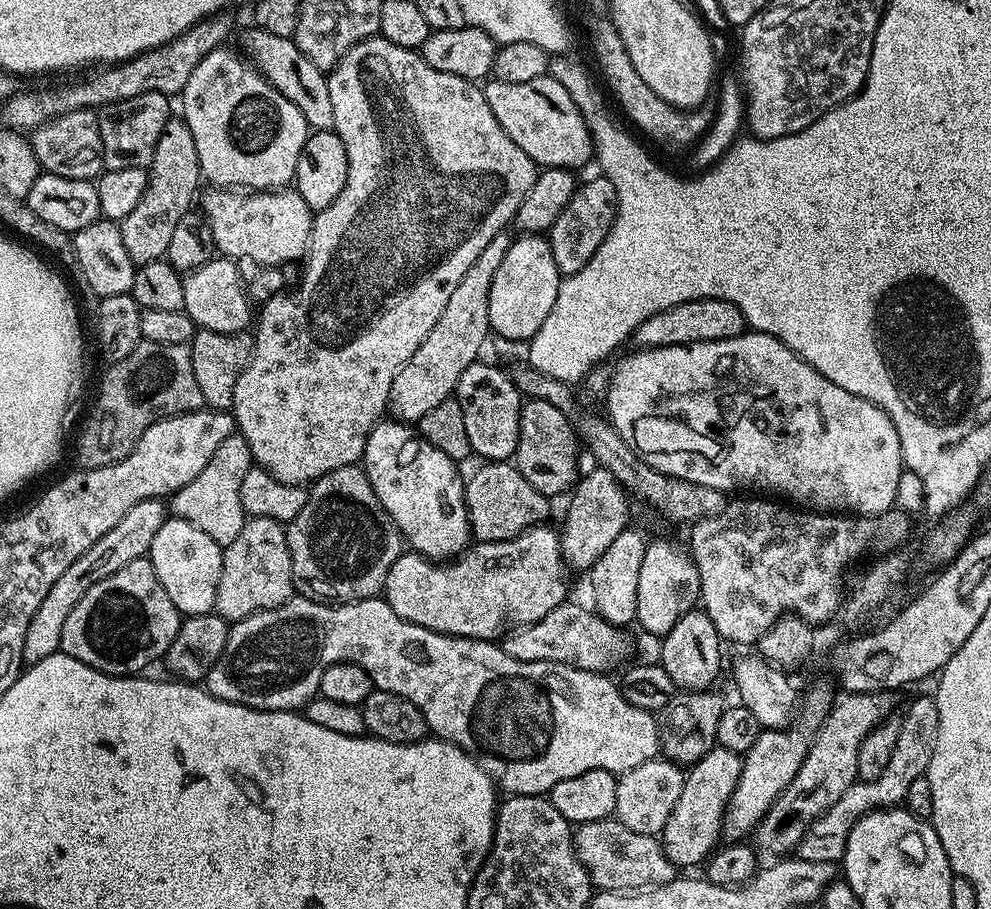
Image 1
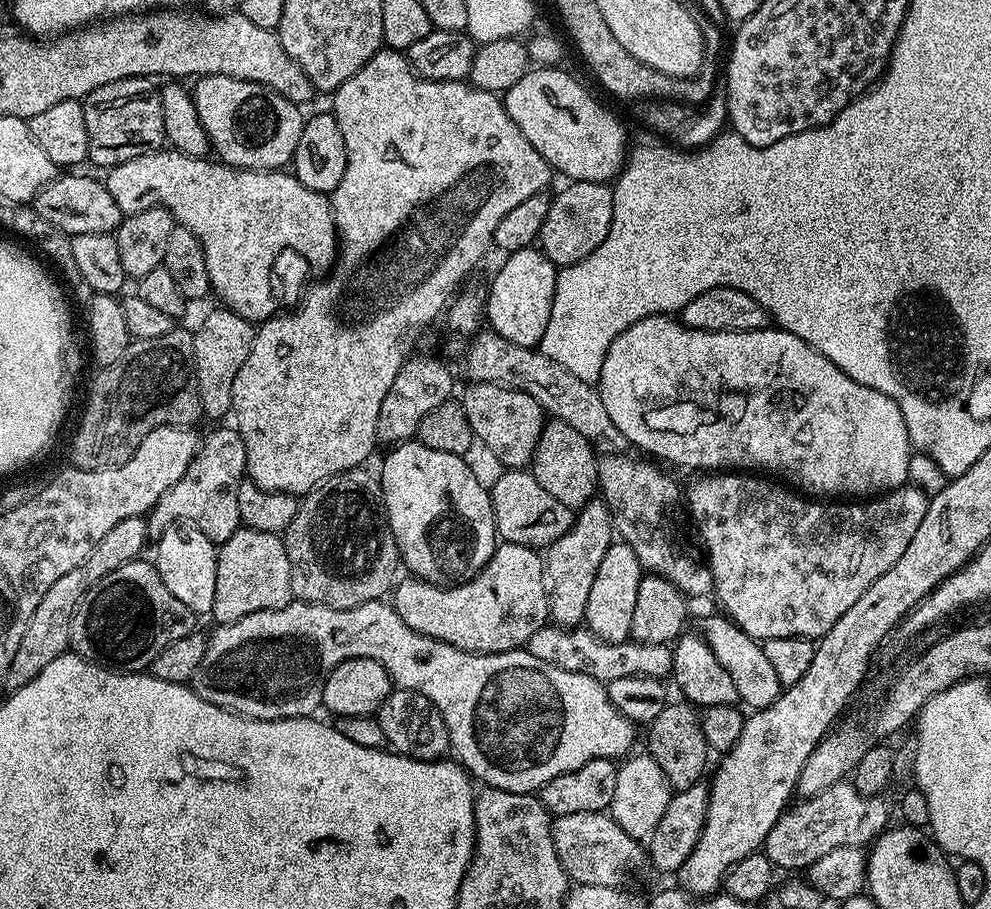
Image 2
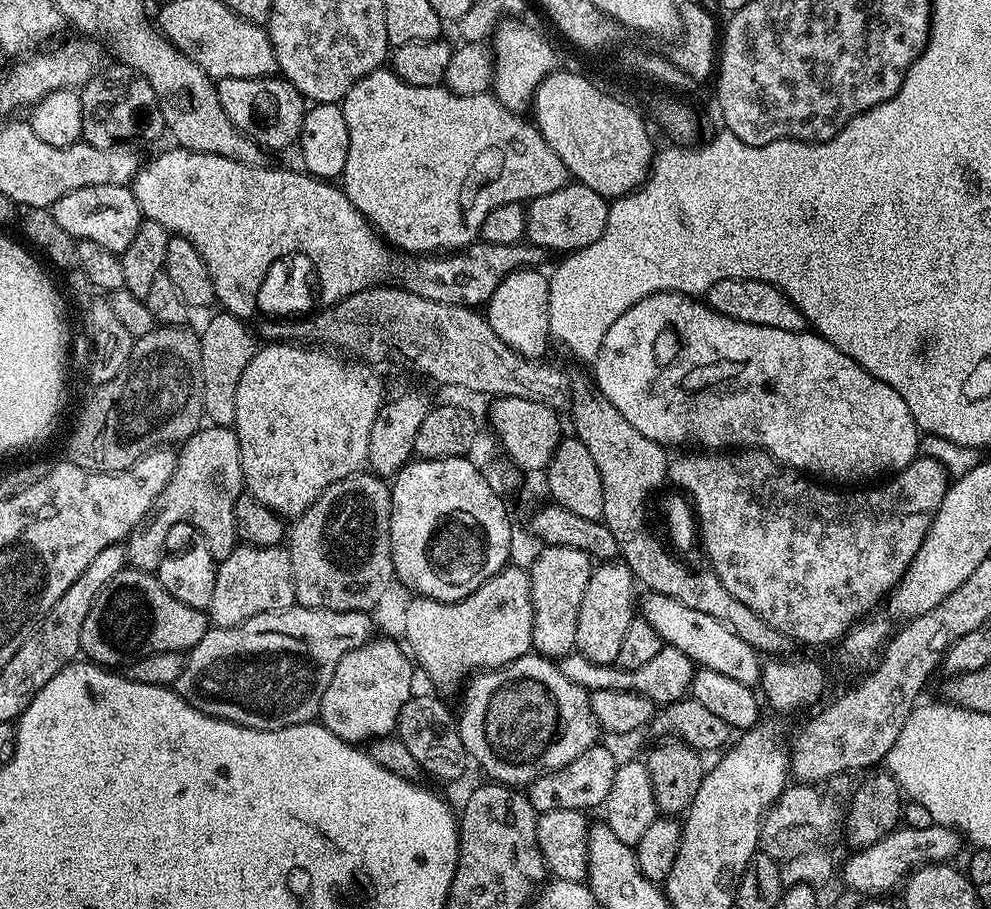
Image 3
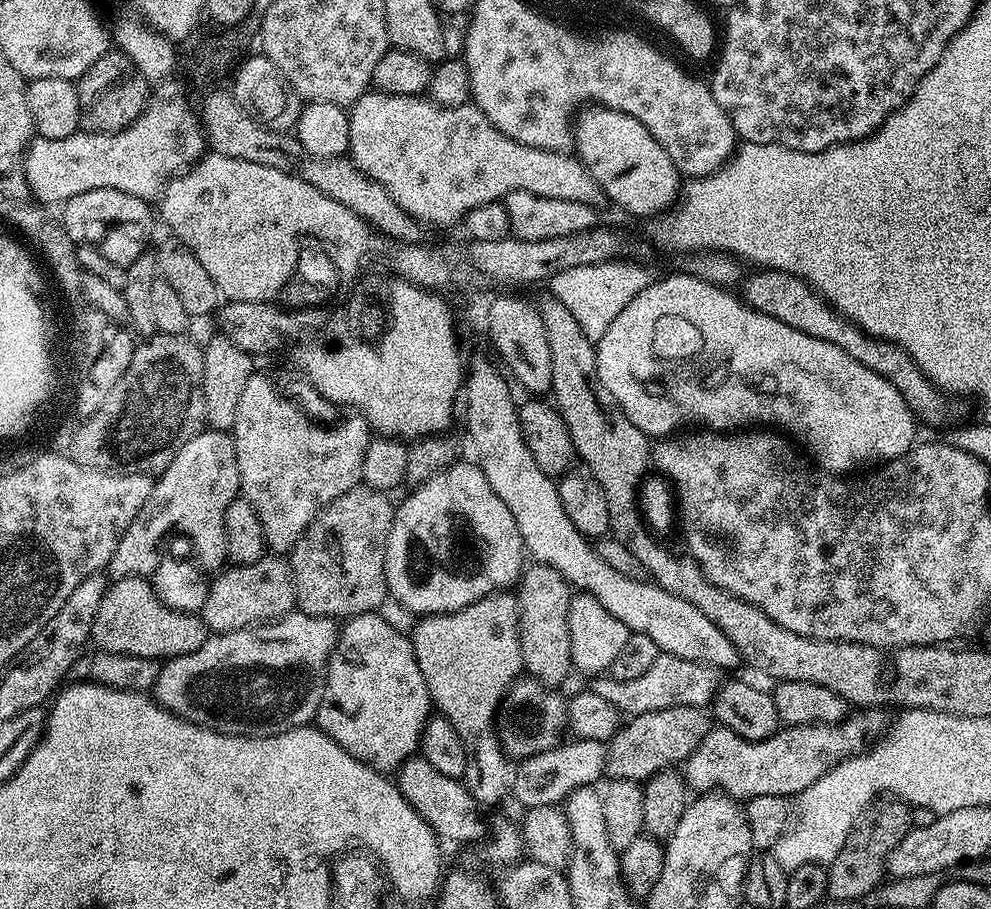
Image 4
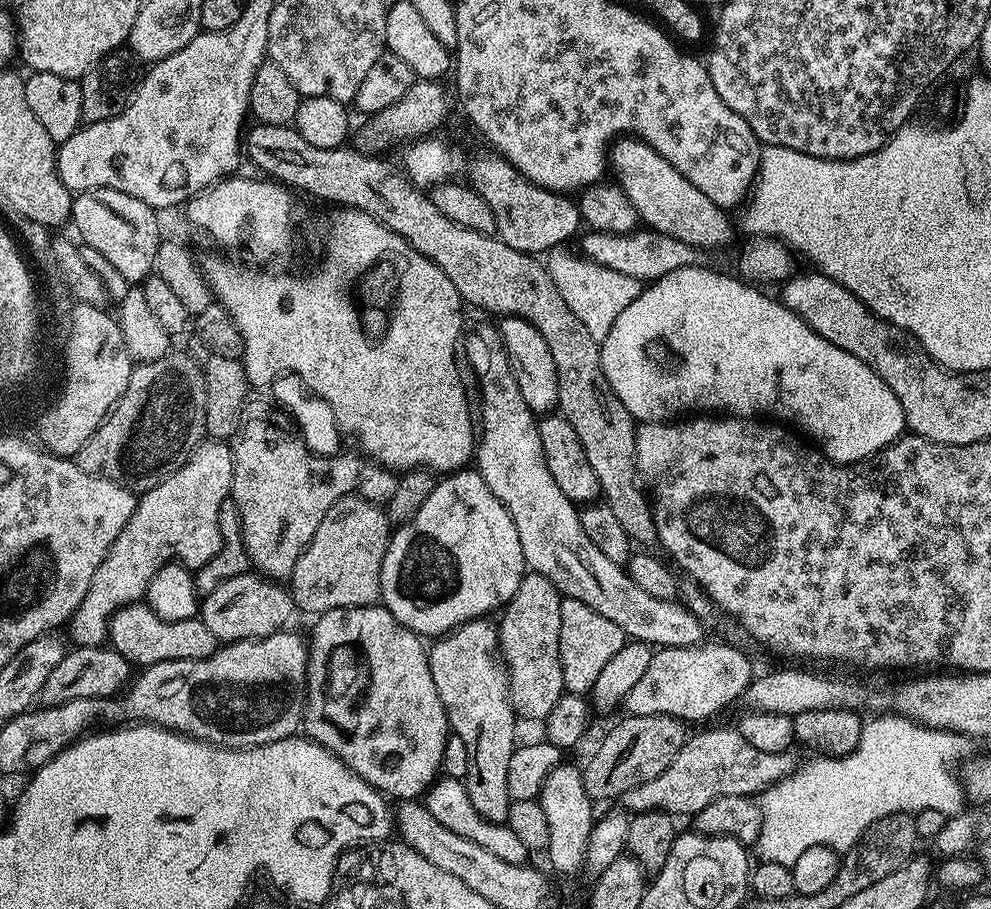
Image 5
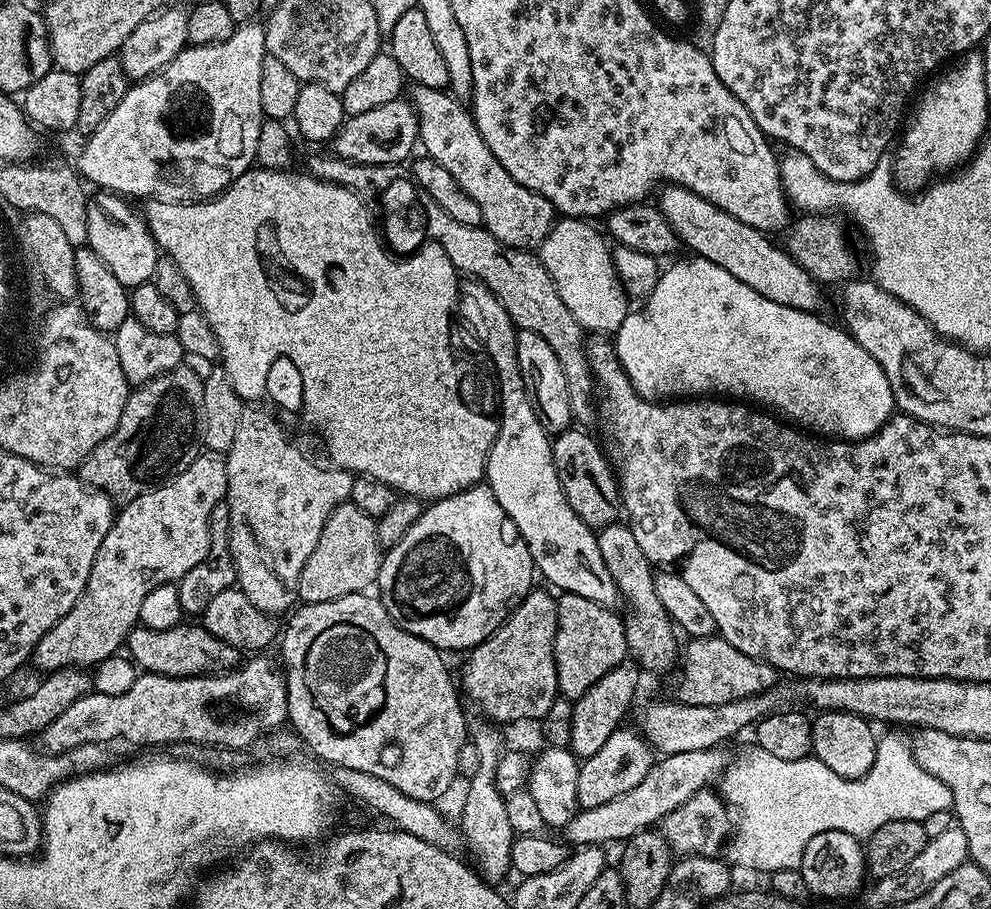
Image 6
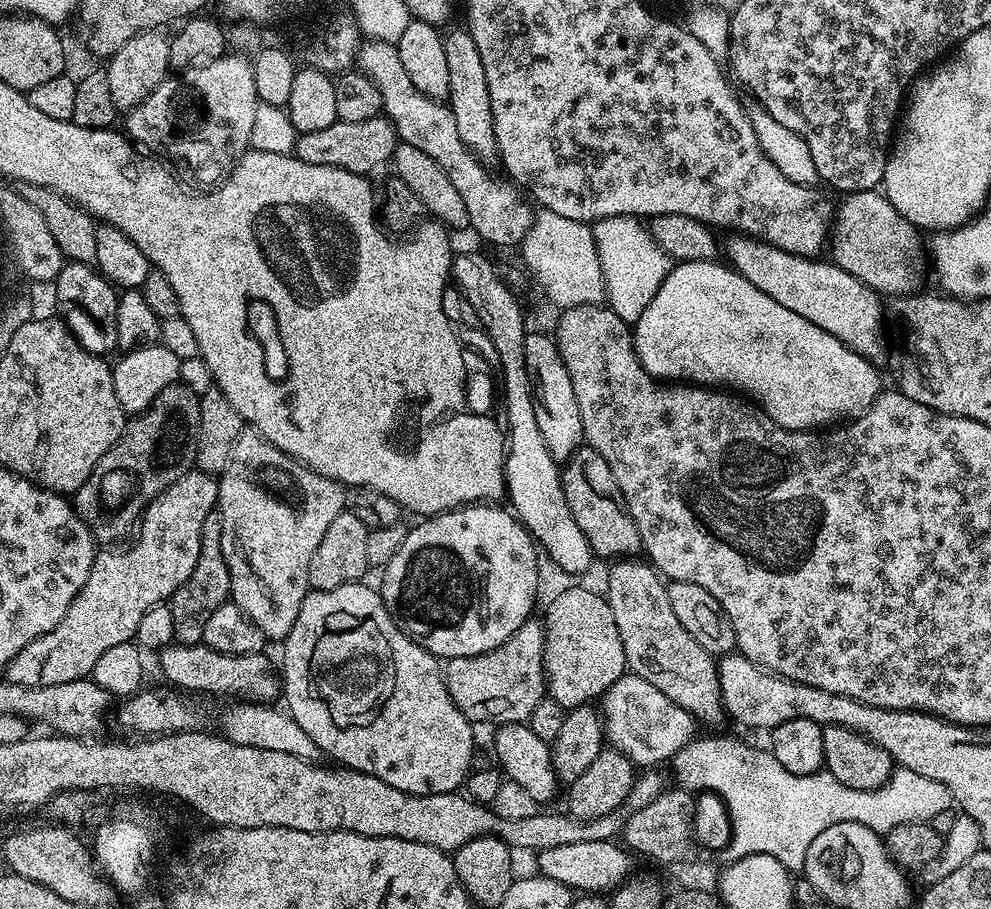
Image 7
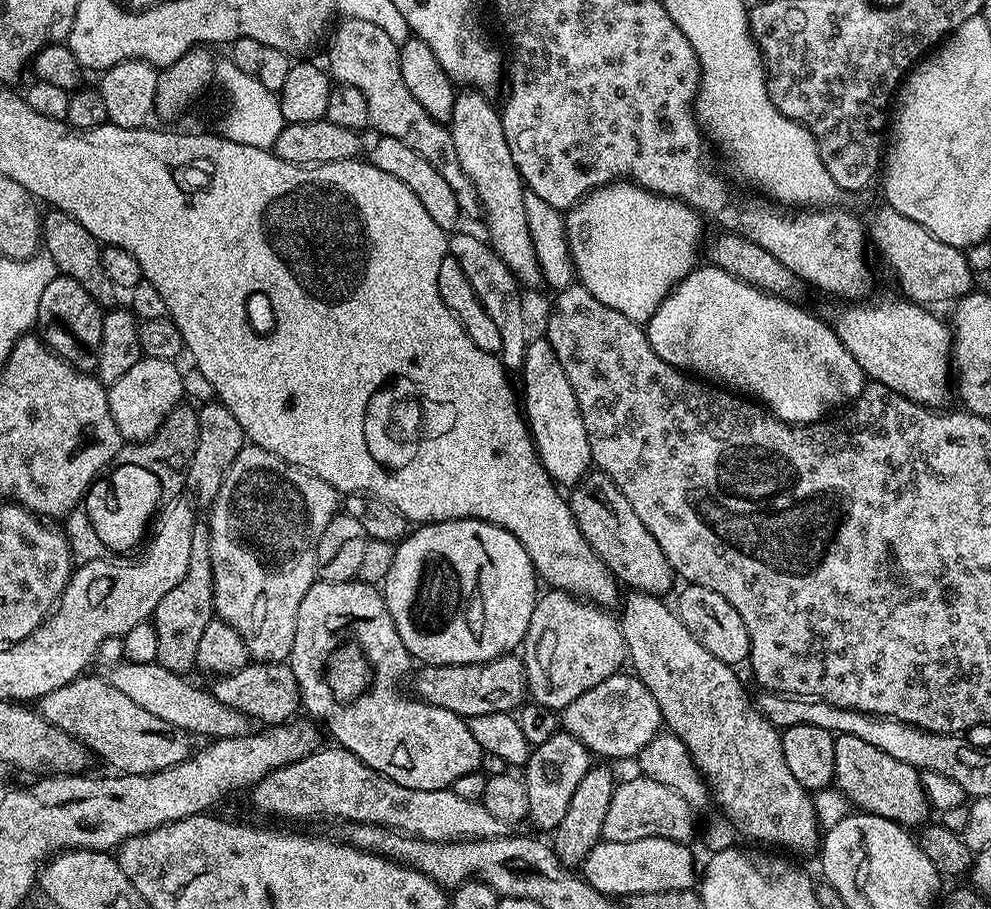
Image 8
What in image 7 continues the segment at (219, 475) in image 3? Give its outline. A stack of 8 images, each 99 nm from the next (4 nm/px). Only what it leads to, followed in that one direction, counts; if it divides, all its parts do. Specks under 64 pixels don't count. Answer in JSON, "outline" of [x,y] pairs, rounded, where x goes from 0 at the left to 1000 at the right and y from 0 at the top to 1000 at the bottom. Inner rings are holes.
{"outline":[[[190,519],[163,543],[148,551],[137,595],[126,607],[98,606],[91,636],[79,649],[71,671],[46,697],[18,715],[8,729],[6,747],[18,755],[41,757],[86,747],[107,715],[132,705],[151,667],[173,661],[180,645],[196,631],[202,608],[204,574],[219,558],[222,535],[217,523]]]}

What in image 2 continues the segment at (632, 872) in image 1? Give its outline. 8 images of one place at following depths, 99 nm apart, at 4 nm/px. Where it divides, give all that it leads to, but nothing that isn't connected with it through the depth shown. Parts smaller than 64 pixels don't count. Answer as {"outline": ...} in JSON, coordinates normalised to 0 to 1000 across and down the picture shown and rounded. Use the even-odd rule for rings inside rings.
{"outline":[[[613,892],[567,895],[557,904],[559,935],[567,957],[578,974],[626,977],[634,959],[642,959],[652,950],[652,933],[647,925],[636,922],[628,909],[618,903]]]}

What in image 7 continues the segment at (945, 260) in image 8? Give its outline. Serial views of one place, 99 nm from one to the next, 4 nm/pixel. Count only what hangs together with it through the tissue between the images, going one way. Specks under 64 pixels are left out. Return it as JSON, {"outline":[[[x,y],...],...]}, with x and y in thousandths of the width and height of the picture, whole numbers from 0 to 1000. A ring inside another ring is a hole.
{"outline":[[[891,210],[858,211],[849,220],[852,221],[843,230],[838,252],[839,289],[854,297],[854,301],[862,301],[862,306],[893,327],[927,322],[932,304],[924,292],[928,264],[923,249],[902,231]]]}

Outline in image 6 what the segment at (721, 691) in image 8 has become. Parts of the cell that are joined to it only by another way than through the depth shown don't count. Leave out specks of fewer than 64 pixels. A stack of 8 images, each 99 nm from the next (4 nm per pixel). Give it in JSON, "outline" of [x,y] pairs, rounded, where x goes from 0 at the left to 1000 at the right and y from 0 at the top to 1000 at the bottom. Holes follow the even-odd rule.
{"outline":[[[623,574],[604,582],[601,585],[601,595],[607,609],[607,618],[612,618],[612,627],[616,627],[616,636],[620,636],[629,663],[638,668],[638,674],[629,679],[637,725],[651,740],[674,739],[677,735],[679,738],[684,730],[684,695],[660,649],[660,623],[652,614],[652,609],[648,609],[648,601],[644,601],[633,575]]]}

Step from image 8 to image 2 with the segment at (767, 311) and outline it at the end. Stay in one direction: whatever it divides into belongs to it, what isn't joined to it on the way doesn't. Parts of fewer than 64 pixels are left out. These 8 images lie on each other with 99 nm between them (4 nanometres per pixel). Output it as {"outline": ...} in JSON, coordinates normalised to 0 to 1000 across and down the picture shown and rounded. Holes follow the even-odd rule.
{"outline":[[[674,345],[653,348],[628,363],[628,367],[624,367],[620,376],[616,376],[616,385],[612,385],[612,394],[607,398],[603,430],[607,447],[612,447],[612,455],[616,455],[616,464],[624,469],[631,485],[637,492],[639,488],[640,492],[647,493],[642,495],[663,507],[671,506],[666,507],[671,512],[710,515],[706,517],[762,517],[767,521],[778,521],[819,548],[883,548],[917,531],[916,518],[922,494],[914,473],[914,460],[910,460],[906,442],[878,425],[870,425],[862,416],[858,416],[858,411],[842,403],[838,394],[790,361],[776,359],[756,365],[717,365],[693,361],[685,351]]]}

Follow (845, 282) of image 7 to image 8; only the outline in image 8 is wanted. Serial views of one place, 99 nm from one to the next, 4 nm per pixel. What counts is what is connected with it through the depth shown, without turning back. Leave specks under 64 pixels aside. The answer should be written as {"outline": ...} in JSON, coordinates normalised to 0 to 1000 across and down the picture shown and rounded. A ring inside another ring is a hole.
{"outline":[[[884,330],[881,334],[860,332],[844,348],[844,371],[858,385],[877,419],[893,422],[915,440],[949,451],[963,436],[961,363],[943,348],[943,342],[919,330]]]}

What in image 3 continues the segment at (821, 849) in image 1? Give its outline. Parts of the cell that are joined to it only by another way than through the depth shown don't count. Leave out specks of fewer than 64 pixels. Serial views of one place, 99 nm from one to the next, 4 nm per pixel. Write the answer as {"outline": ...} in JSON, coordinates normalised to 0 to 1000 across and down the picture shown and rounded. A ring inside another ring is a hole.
{"outline":[[[810,860],[800,861],[792,866],[790,873],[778,884],[775,893],[771,897],[771,903],[767,910],[767,932],[766,936],[777,939],[784,948],[790,948],[797,944],[805,944],[805,939],[813,939],[826,934],[830,924],[836,924],[844,915],[844,910],[850,906],[850,889],[843,884],[831,871],[826,871],[826,866]]]}

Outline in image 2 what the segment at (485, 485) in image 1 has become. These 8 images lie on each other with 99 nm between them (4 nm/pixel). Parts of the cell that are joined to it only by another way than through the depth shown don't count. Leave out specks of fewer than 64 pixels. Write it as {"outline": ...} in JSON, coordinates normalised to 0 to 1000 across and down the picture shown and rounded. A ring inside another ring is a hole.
{"outline":[[[509,517],[506,520],[494,532],[501,587],[506,595],[549,605],[577,582],[578,560],[567,557],[563,548],[558,548],[554,541],[547,539],[547,535],[543,535],[543,530],[537,525],[536,518]]]}

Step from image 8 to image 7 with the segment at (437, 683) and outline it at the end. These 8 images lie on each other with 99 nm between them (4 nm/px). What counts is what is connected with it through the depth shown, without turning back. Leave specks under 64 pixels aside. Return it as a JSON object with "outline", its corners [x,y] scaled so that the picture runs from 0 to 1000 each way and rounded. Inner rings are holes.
{"outline":[[[534,680],[526,691],[507,711],[481,722],[458,722],[447,732],[448,749],[454,768],[466,781],[466,785],[477,794],[485,792],[488,796],[504,799],[507,796],[524,796],[531,794],[539,785],[539,777],[550,769],[549,751],[549,689],[544,681]]]}

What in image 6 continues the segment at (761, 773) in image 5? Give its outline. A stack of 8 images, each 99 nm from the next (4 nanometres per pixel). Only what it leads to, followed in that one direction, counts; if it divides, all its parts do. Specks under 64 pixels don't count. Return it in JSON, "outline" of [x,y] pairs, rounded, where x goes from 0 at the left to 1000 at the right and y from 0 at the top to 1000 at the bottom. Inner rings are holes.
{"outline":[[[730,822],[716,825],[692,825],[692,829],[667,831],[658,842],[658,846],[632,873],[607,882],[607,887],[585,889],[567,912],[567,920],[577,931],[615,931],[623,924],[635,924],[640,917],[653,915],[665,908],[672,895],[684,891],[688,882],[700,878],[700,873],[711,870],[721,864],[731,853],[737,839],[737,832]],[[570,920],[570,921],[569,921]],[[573,924],[574,925],[573,925]]]}

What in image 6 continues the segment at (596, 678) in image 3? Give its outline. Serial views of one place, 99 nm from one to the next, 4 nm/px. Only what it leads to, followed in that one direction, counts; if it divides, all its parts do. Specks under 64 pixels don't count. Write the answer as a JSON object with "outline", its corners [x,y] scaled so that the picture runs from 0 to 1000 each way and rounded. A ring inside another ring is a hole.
{"outline":[[[726,699],[707,704],[695,703],[693,707],[688,713],[688,725],[684,730],[686,749],[680,762],[681,769],[687,774],[725,777],[729,772],[757,768],[784,756],[785,740],[774,726],[762,726],[757,724],[757,719],[749,719],[749,715],[741,715],[741,711],[728,704]]]}

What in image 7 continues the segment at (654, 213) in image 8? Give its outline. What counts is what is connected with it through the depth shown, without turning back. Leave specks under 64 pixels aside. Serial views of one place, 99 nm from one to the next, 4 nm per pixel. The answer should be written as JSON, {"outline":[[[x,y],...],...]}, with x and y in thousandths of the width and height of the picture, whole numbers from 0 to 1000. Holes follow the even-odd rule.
{"outline":[[[617,238],[610,242],[600,243],[596,248],[603,288],[609,303],[609,323],[613,338],[618,340],[624,350],[638,359],[656,337],[656,328],[664,323],[664,315],[674,305],[674,298],[680,293],[673,279],[660,266],[653,250],[640,238]]]}

